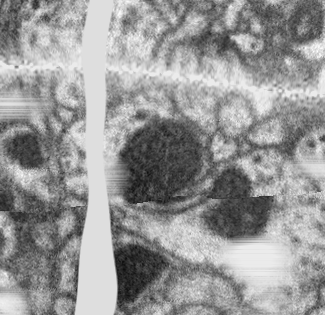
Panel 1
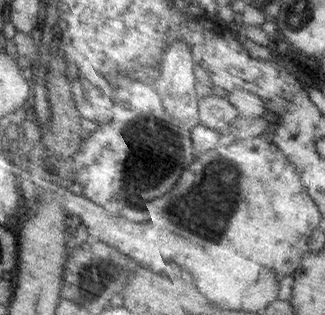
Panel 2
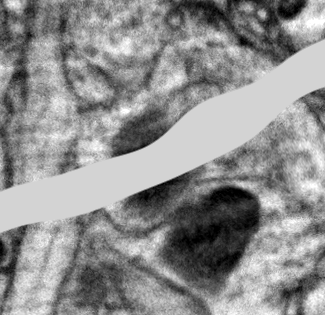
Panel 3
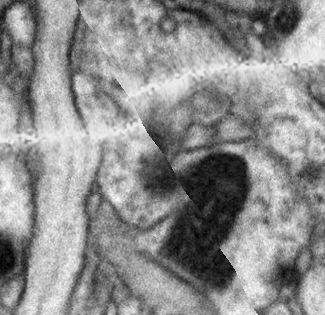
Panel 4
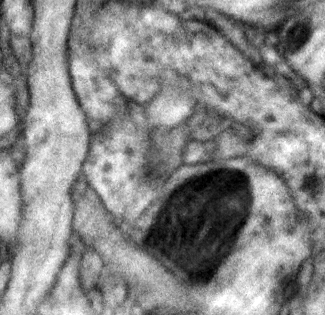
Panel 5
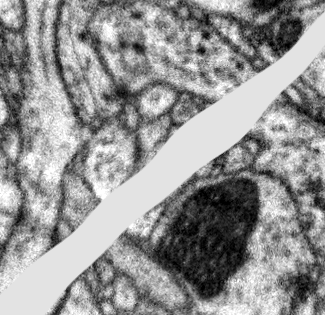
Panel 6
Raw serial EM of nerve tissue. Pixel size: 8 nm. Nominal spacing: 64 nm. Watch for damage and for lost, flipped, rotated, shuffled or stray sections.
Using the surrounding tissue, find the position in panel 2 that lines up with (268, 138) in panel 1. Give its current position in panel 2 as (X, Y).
(259, 127)

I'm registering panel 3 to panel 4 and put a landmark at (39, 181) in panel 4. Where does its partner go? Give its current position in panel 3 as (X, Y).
(15, 149)

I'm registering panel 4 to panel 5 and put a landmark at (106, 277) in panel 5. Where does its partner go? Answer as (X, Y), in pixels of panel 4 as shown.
(120, 288)

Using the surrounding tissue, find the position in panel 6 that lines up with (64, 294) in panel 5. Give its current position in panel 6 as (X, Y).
(77, 308)

